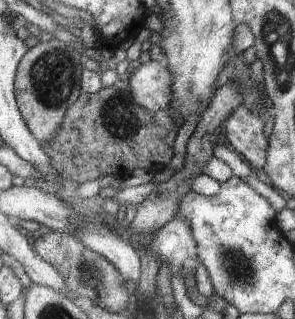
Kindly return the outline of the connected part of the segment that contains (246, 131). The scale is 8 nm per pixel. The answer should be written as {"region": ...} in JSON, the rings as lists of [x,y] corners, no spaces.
{"region":[[[240,106],[236,108],[230,118],[223,122],[225,134],[232,149],[244,161],[254,168],[255,171],[263,169],[266,166],[268,158],[268,149],[271,147],[269,138],[266,138],[264,122],[256,114]]]}

